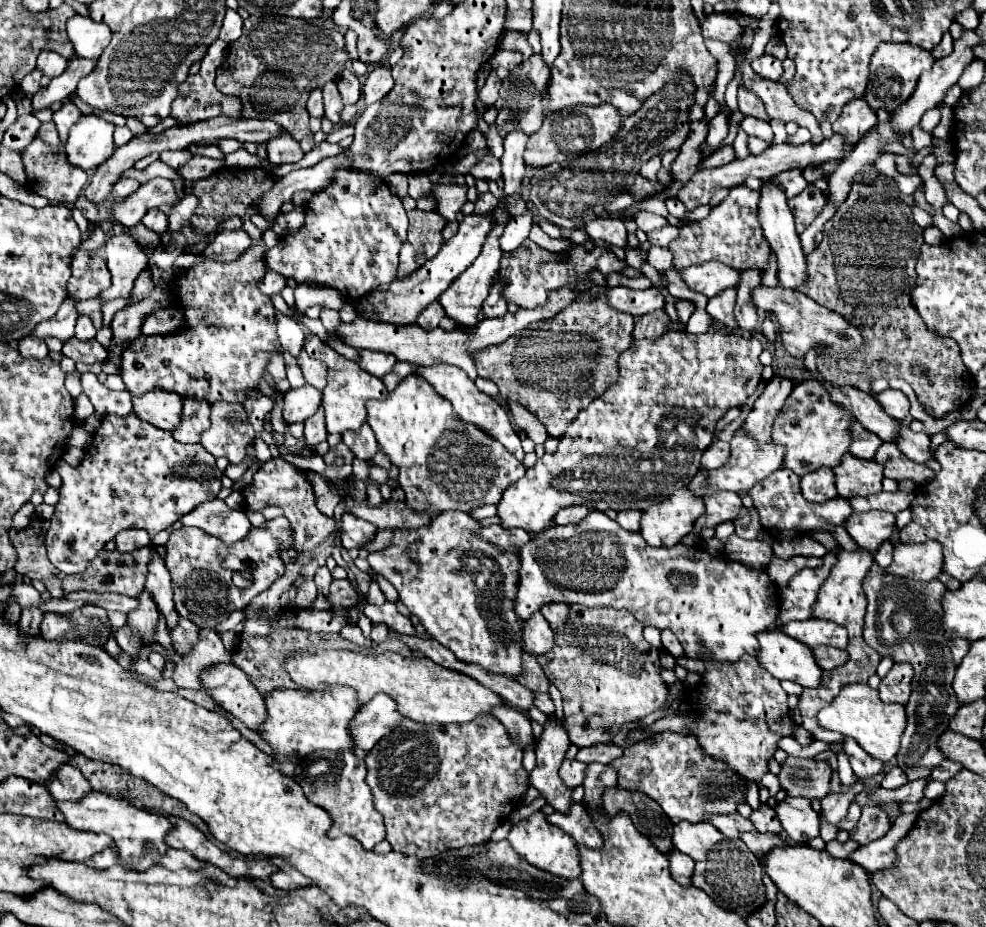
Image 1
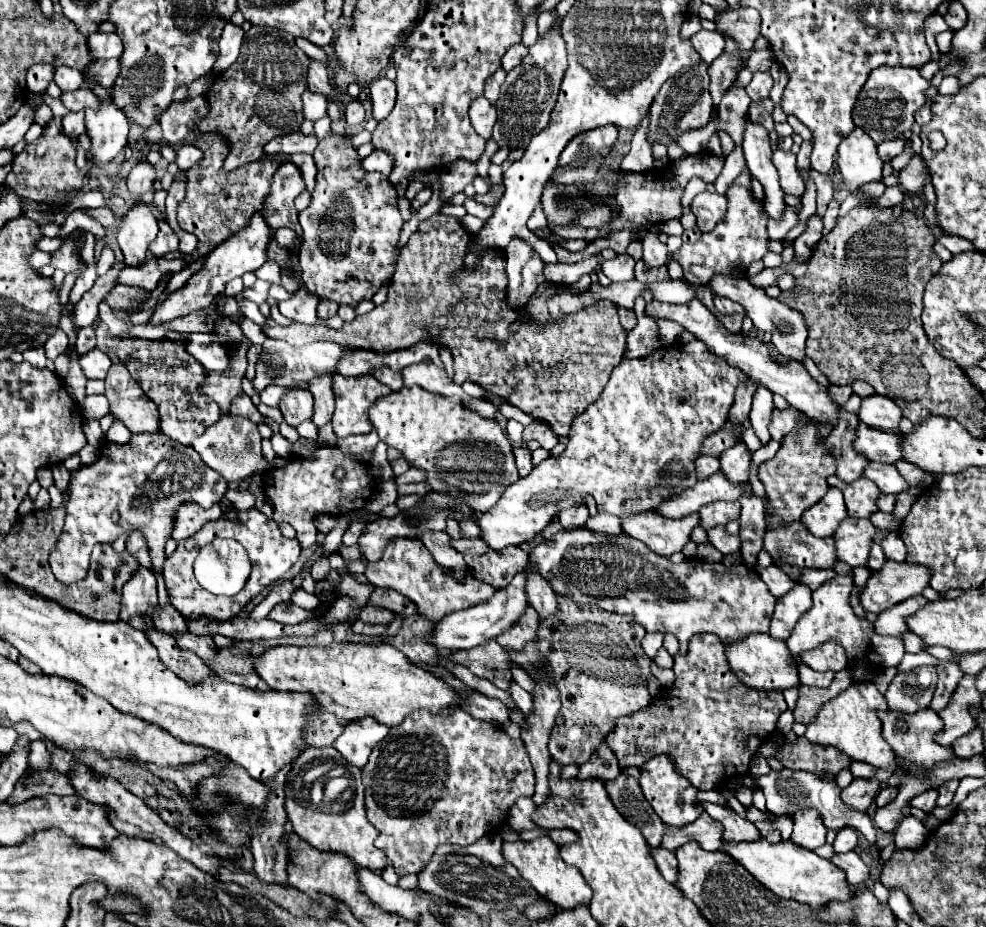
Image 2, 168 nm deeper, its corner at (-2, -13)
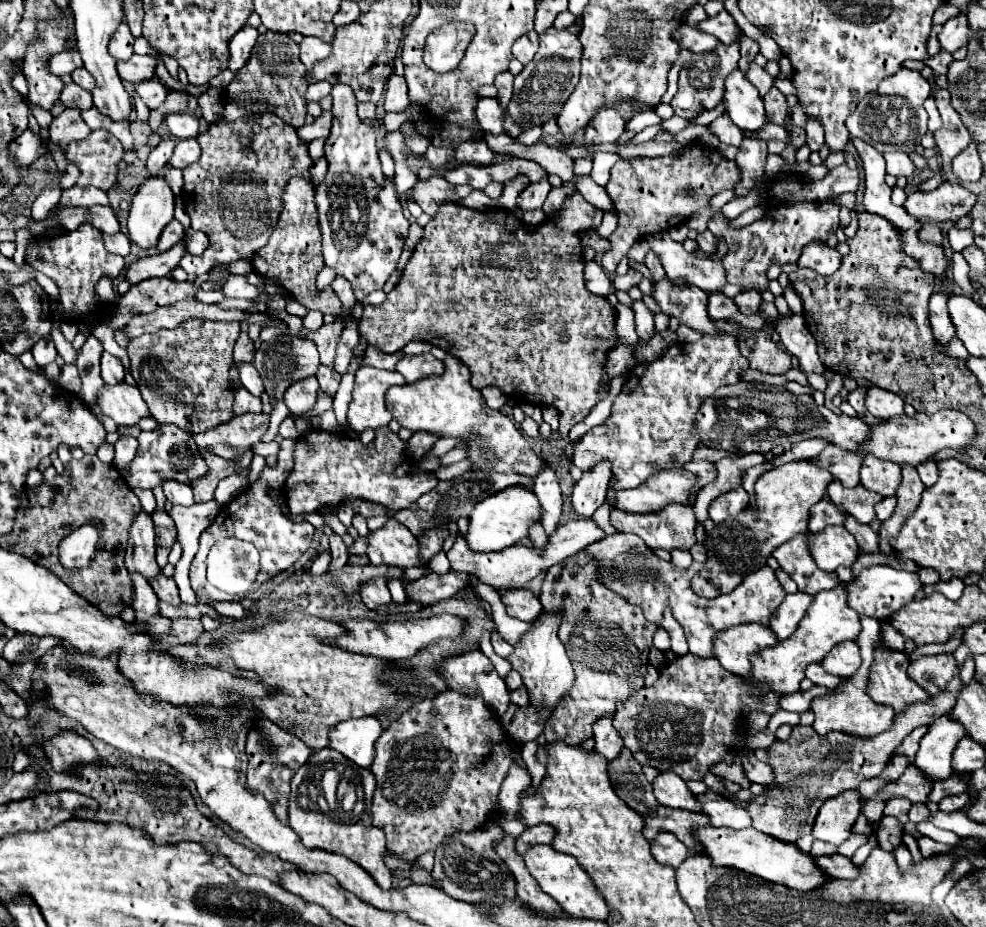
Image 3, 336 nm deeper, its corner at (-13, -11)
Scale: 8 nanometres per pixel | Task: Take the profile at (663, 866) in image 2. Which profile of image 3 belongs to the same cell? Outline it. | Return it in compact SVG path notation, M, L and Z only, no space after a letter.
M661 832L653 842L651 842L651 854L659 864L679 868L679 864L689 856L689 850L683 842L675 840L673 834Z

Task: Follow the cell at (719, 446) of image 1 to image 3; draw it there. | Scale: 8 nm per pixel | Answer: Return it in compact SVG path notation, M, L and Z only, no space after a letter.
M691 460L683 468L689 470L689 472L693 472L699 478L699 482L695 484L695 490L701 490L705 484L709 484L711 480L715 480L715 464L713 462L707 462L707 460Z

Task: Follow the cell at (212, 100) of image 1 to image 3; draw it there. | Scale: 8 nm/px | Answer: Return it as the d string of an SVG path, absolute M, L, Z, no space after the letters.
M159 80L141 82L136 86L136 92L149 109L159 107L166 99L168 90Z

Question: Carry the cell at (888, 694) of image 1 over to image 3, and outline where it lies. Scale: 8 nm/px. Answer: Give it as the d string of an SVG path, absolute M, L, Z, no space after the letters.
M937 654L937 656L923 656L909 664L907 670L909 678L917 682L921 688L925 688L931 696L943 692L947 682L959 674L959 666L955 664L953 656L949 654Z

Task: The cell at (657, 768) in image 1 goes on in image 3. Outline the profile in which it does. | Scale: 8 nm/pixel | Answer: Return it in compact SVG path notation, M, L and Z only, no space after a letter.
M659 772L659 776L653 780L653 792L663 806L699 812L697 796L687 788L685 780L675 776L675 772Z

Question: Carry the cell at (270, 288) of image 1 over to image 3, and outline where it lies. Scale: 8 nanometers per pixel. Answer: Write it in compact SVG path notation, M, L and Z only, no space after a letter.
M231 276L227 280L227 284L223 286L223 292L225 292L225 296L245 298L245 300L257 300L261 294L261 290L253 284L249 284L245 276Z

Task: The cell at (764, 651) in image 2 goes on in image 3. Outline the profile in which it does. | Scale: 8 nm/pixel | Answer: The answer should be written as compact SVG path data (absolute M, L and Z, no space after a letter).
M739 624L727 628L715 636L715 658L725 670L747 678L751 672L749 656L759 654L765 648L771 648L779 642L769 626L763 624Z

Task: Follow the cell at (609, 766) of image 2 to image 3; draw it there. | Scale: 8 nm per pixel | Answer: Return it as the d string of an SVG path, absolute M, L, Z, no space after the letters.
M611 718L597 720L595 728L593 728L593 734L595 734L595 752L599 756L603 756L607 762L621 756L623 740L621 740L619 732L615 732L615 728L611 724Z

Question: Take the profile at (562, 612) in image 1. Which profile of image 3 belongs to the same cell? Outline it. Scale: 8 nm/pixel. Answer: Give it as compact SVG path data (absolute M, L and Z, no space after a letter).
M541 524L531 526L531 530L529 530L529 538L531 538L531 542L533 542L533 548L537 548L537 550L547 548L547 540L549 540L549 536L547 536L547 532L543 530Z

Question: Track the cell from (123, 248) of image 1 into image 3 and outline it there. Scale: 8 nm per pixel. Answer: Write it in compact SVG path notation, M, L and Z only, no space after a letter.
M161 176L143 182L135 194L127 218L131 242L143 250L153 250L163 228L173 220L173 192Z

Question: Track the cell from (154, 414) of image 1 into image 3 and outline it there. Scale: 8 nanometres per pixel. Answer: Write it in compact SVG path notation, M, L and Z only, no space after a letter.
M119 382L115 386L105 386L99 392L97 404L119 426L133 426L139 420L151 416L139 388L131 386L127 382Z

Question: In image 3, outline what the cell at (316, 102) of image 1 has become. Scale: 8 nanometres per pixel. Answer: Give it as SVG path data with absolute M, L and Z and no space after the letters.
M313 82L313 84L309 84L305 98L307 98L309 102L319 102L321 98L325 98L325 96L331 94L331 88L333 88L333 86L327 84L327 82Z

